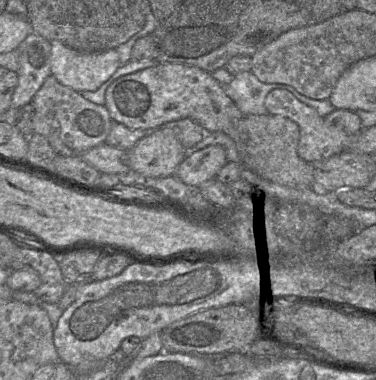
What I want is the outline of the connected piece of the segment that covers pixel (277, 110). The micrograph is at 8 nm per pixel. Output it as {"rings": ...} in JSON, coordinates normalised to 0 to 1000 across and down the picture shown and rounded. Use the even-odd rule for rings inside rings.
{"rings":[[[729,234],[705,258],[705,282],[718,303],[742,303],[782,318],[798,342],[795,411],[822,429],[848,429],[941,384],[941,353],[926,353],[867,324],[838,287],[793,263],[774,242]]]}

